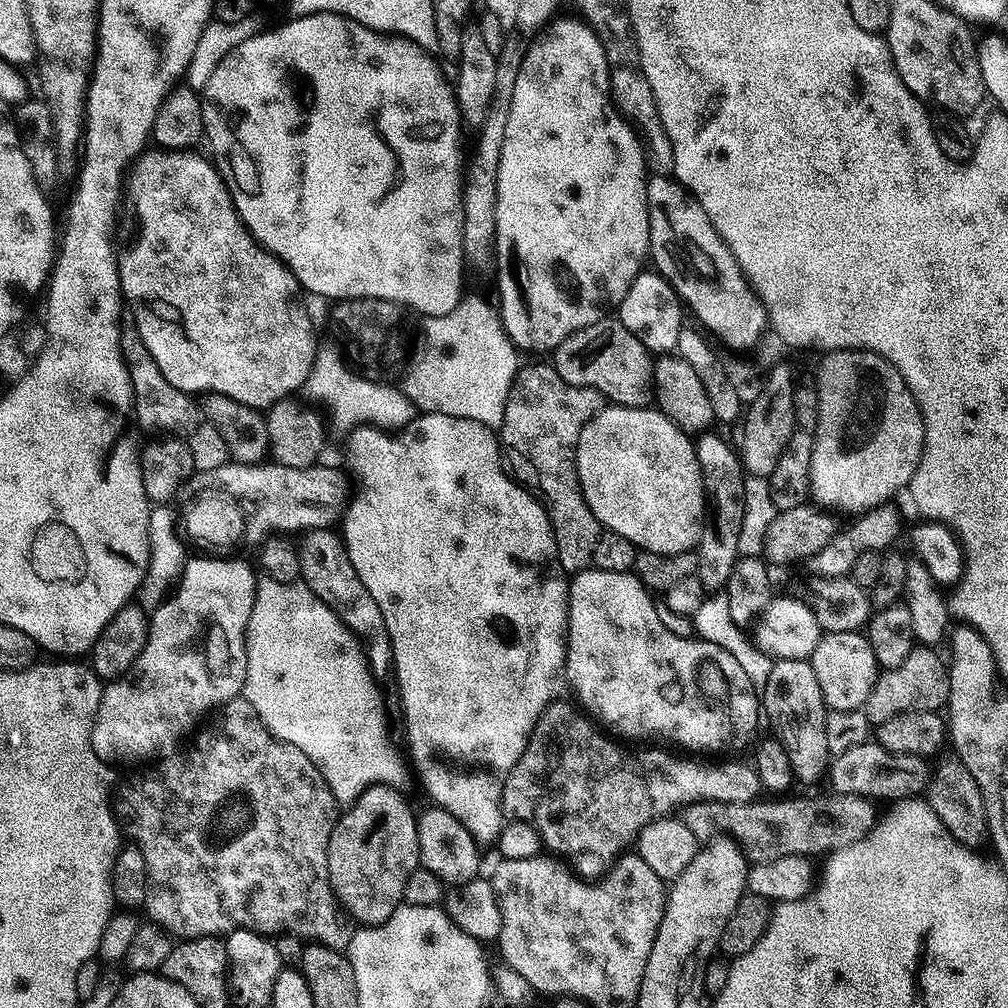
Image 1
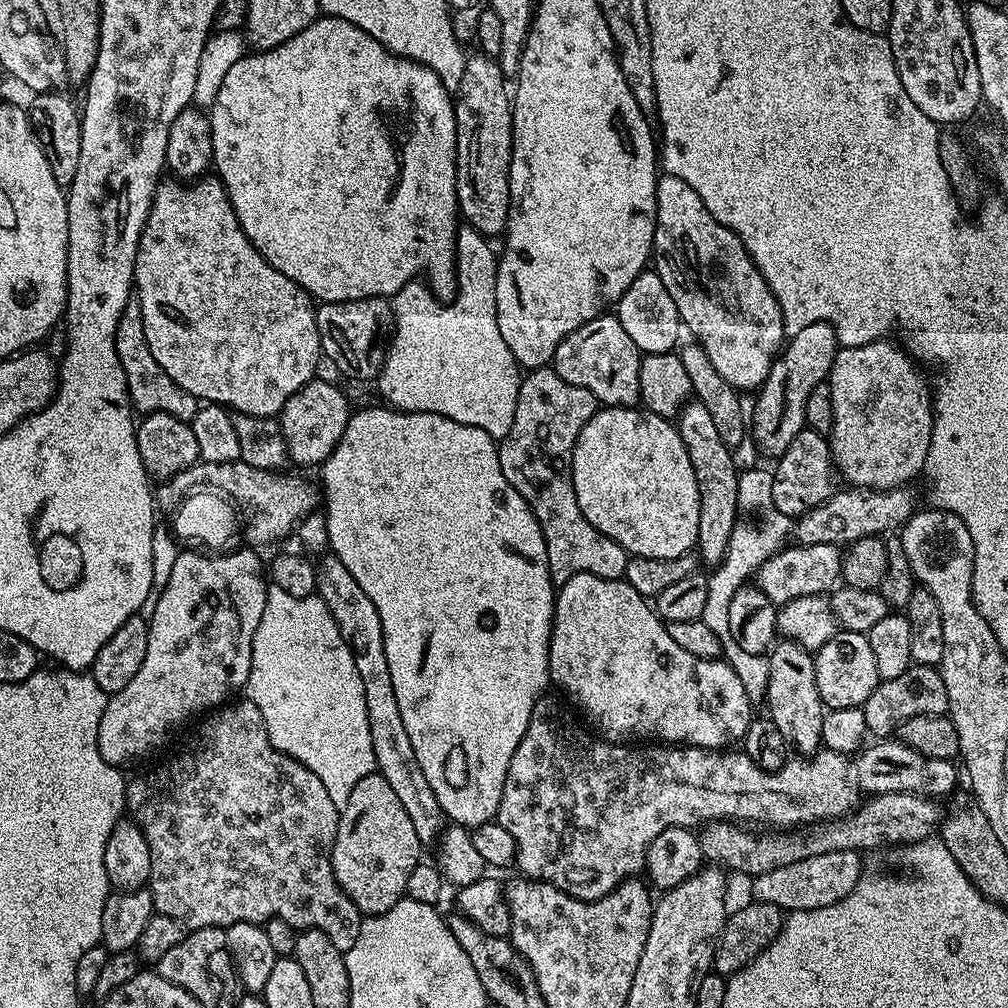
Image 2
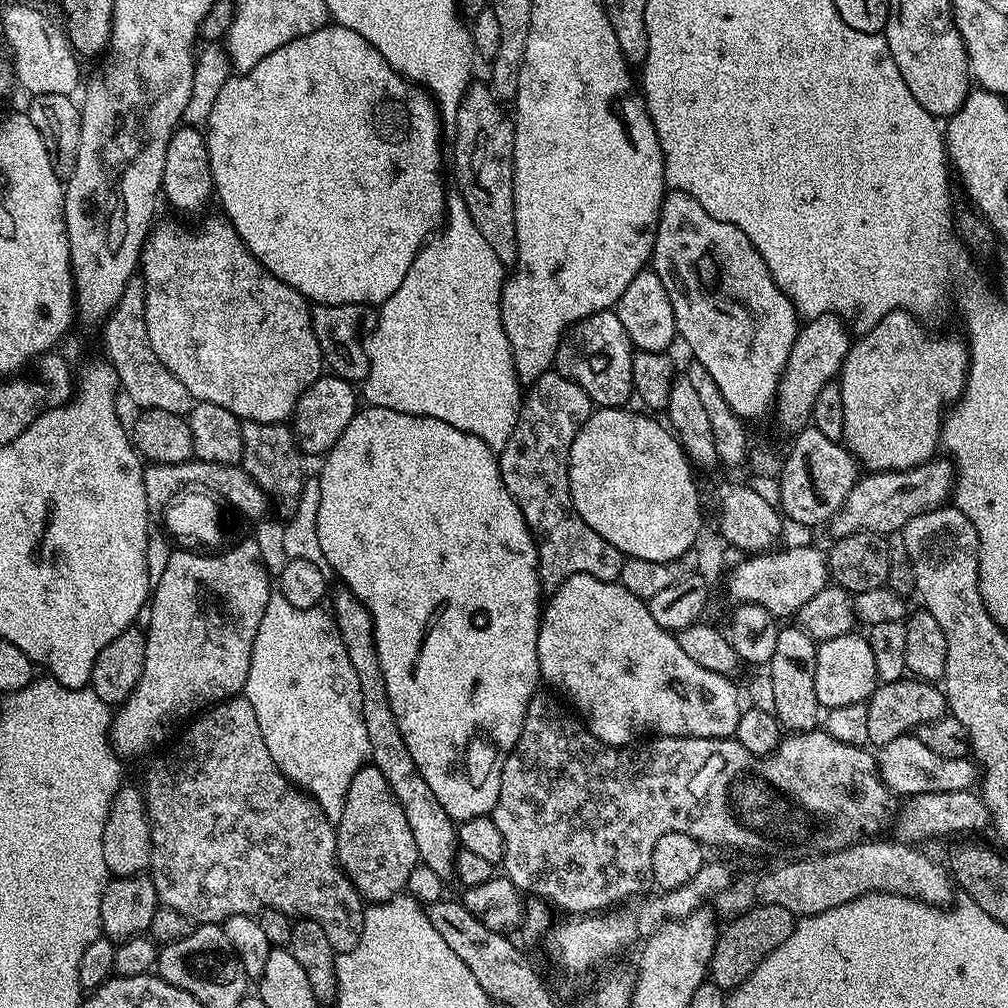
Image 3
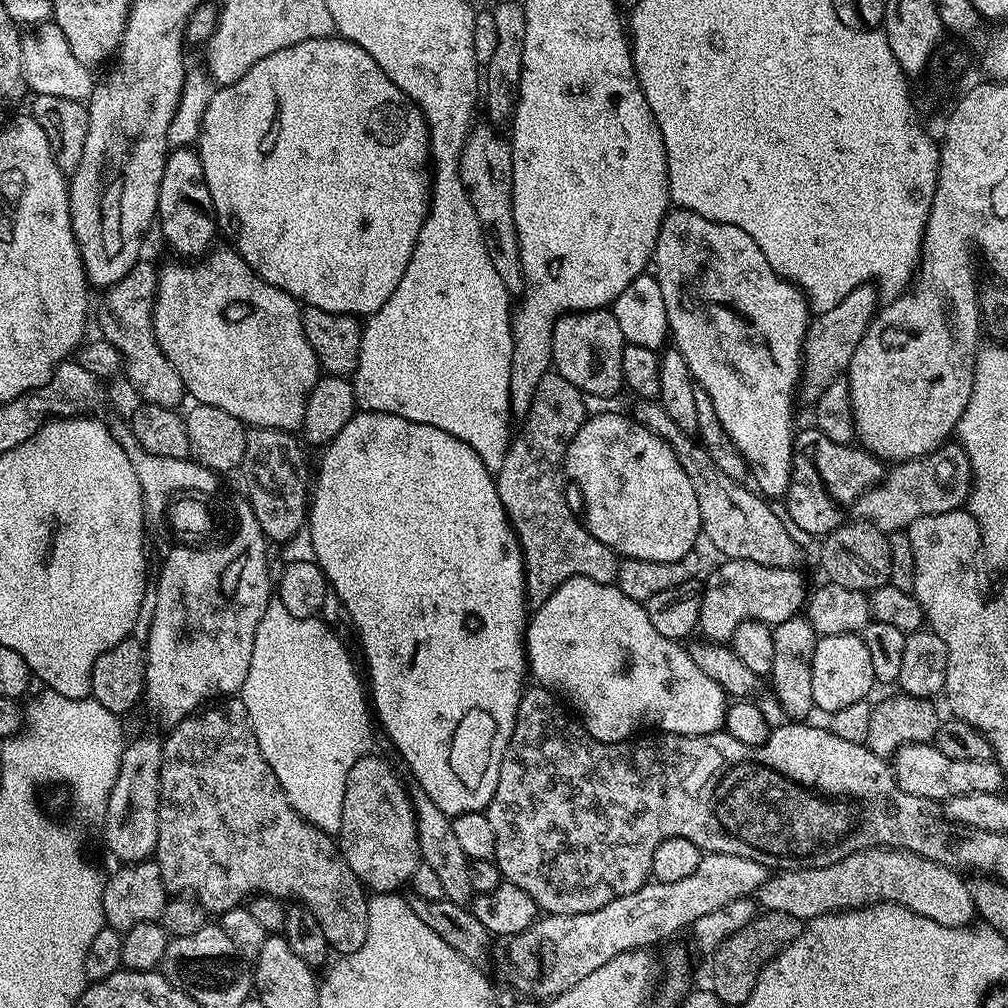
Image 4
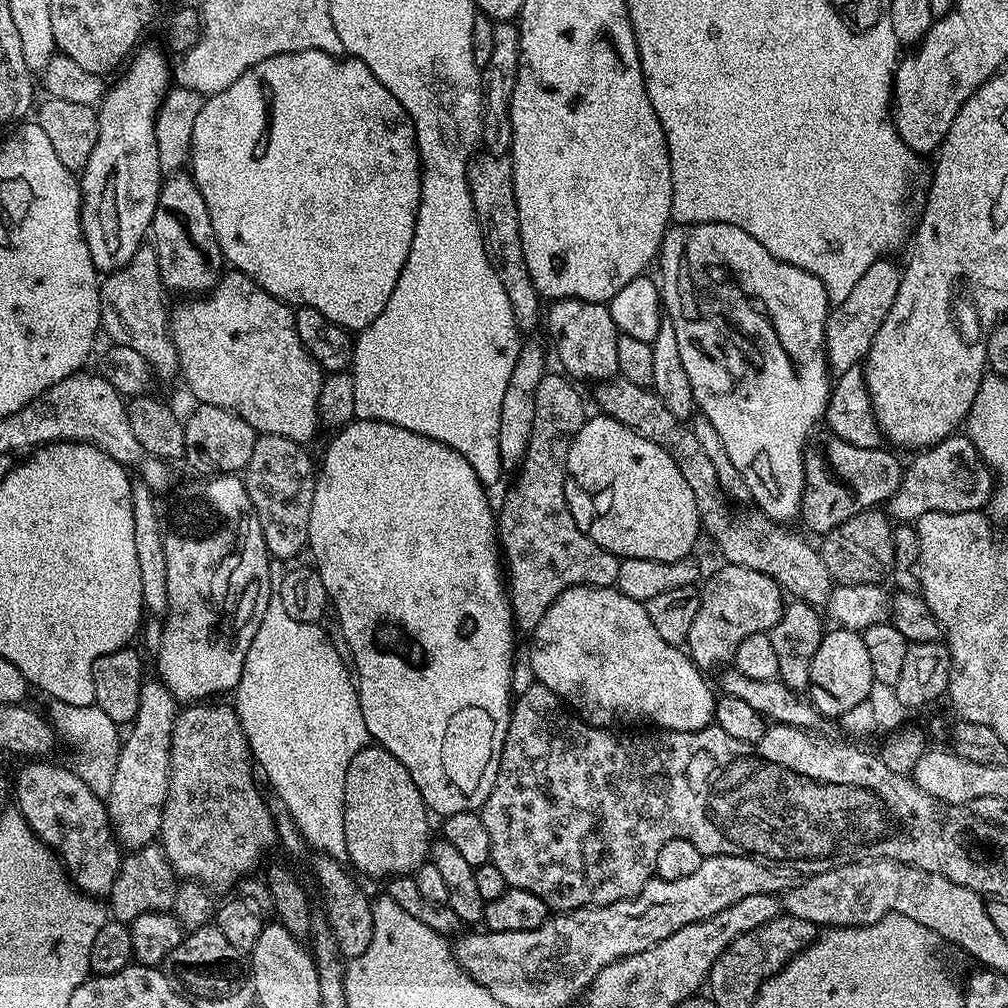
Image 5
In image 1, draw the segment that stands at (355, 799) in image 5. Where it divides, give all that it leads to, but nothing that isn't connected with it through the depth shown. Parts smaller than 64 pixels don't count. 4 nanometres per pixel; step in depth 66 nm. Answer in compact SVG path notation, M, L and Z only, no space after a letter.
M371 784L371 786L369 786L369 788L365 790L364 793L362 793L361 796L357 798L357 800L353 800L351 804L347 805L345 812L348 813L346 813L345 816L337 822L337 824L335 821L335 823L331 825L330 831L327 833L326 836L326 848L328 844L328 884L330 887L332 887L329 888L331 895L335 896L337 905L339 905L339 907L343 909L343 911L347 913L347 915L349 912L349 914L352 915L354 919L360 920L356 922L359 922L361 925L364 926L370 924L378 924L381 920L387 918L389 914L389 905L384 905L384 900L382 897L380 897L380 887L382 887L384 884L384 871L386 871L388 868L388 847L390 847L391 844L395 842L396 835L404 836L407 834L407 832L409 835L410 821L413 819L414 816L414 812L411 812L411 810L408 809L407 802L404 801L403 798L400 797L399 794L396 792L399 791L397 791L395 787L392 787L388 784Z

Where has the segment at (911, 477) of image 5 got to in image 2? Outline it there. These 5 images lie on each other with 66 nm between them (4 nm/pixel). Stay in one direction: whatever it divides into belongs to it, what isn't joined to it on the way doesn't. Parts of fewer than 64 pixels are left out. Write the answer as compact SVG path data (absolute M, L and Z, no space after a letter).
M848 486L845 489L845 492L843 490L833 492L827 502L819 504L817 508L795 521L794 540L797 545L832 543L849 546L867 536L879 537L881 534L899 529L918 508L915 498L904 486L879 490Z

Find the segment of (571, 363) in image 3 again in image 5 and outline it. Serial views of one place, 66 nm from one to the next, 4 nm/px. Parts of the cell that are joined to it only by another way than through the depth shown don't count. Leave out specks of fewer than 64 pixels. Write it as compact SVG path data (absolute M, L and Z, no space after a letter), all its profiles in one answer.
M554 300L546 308L548 336L560 364L569 377L591 382L603 382L617 375L618 335L614 318L610 318L607 303L595 304L585 300Z

